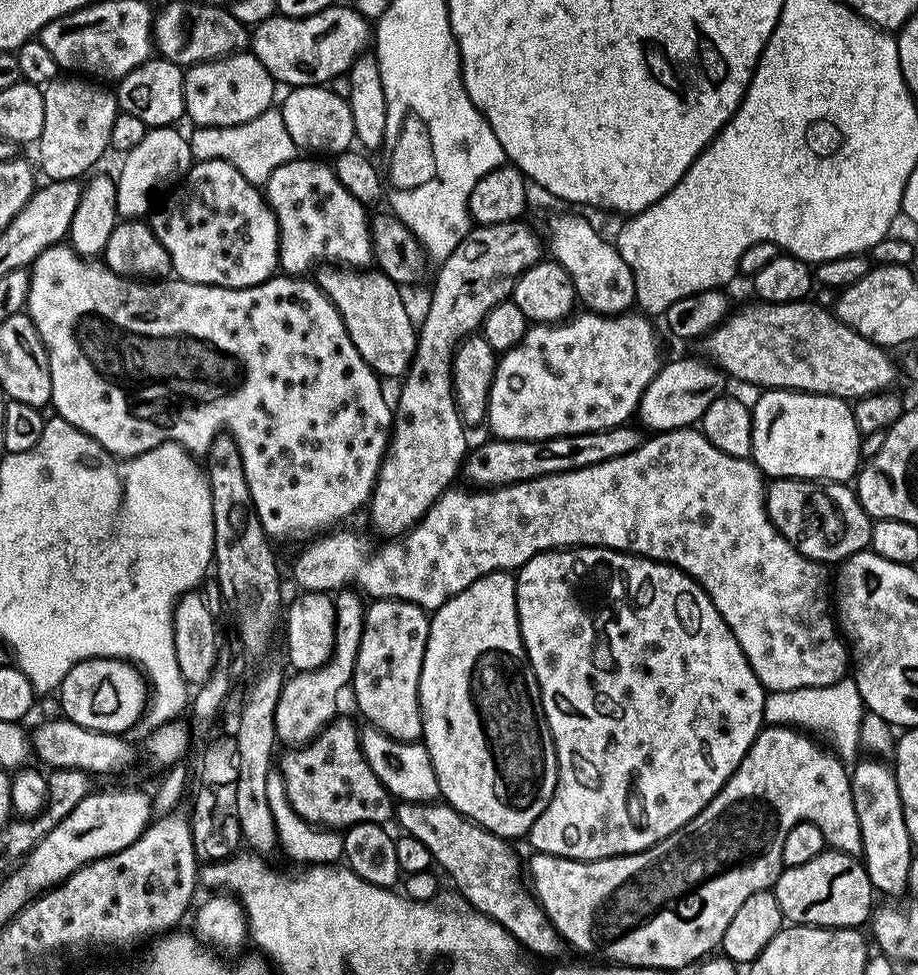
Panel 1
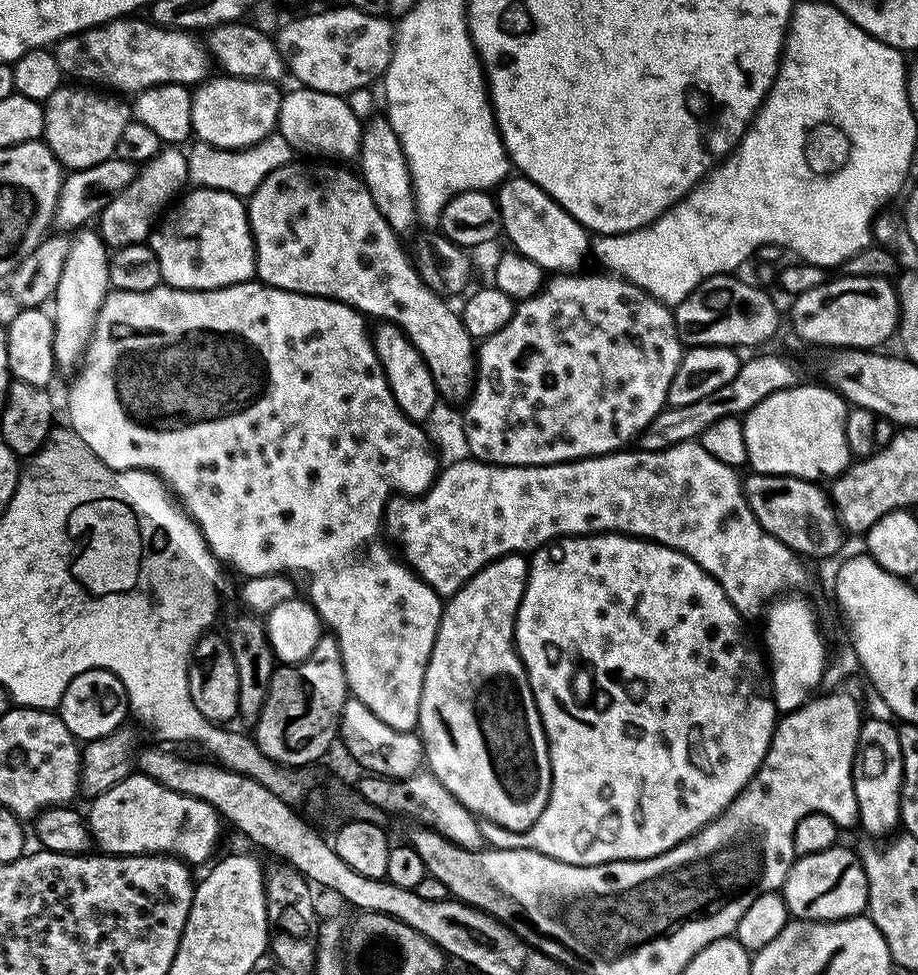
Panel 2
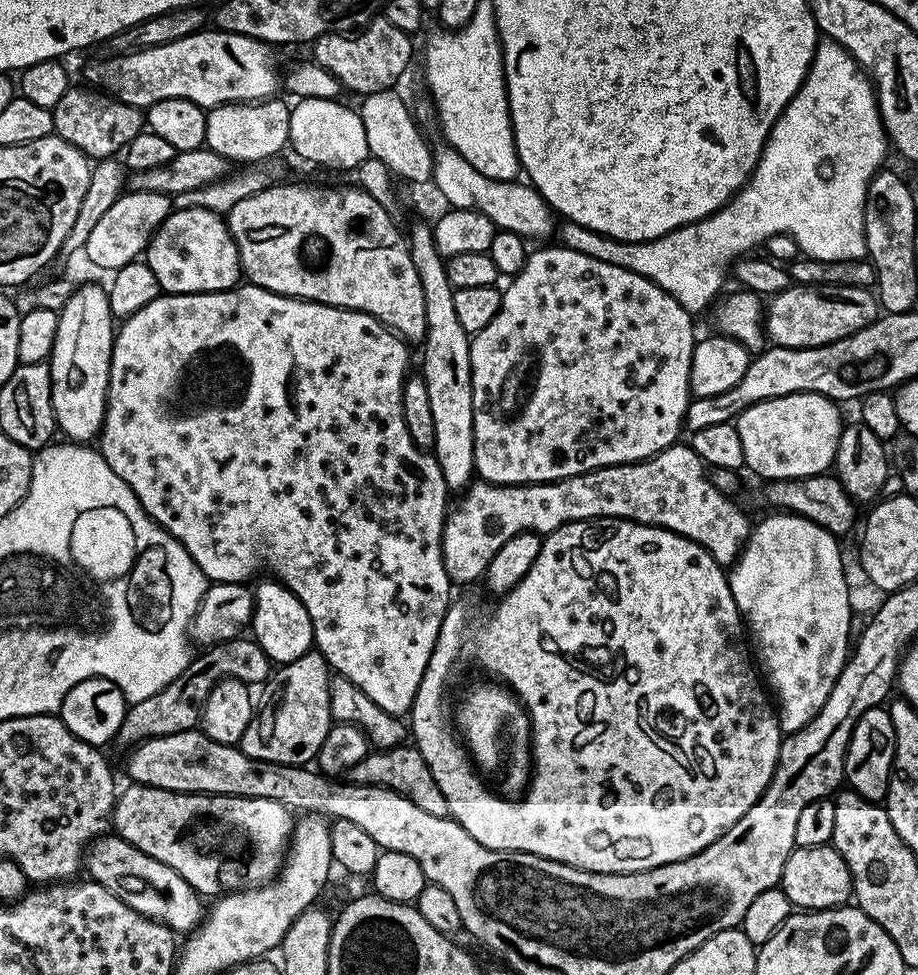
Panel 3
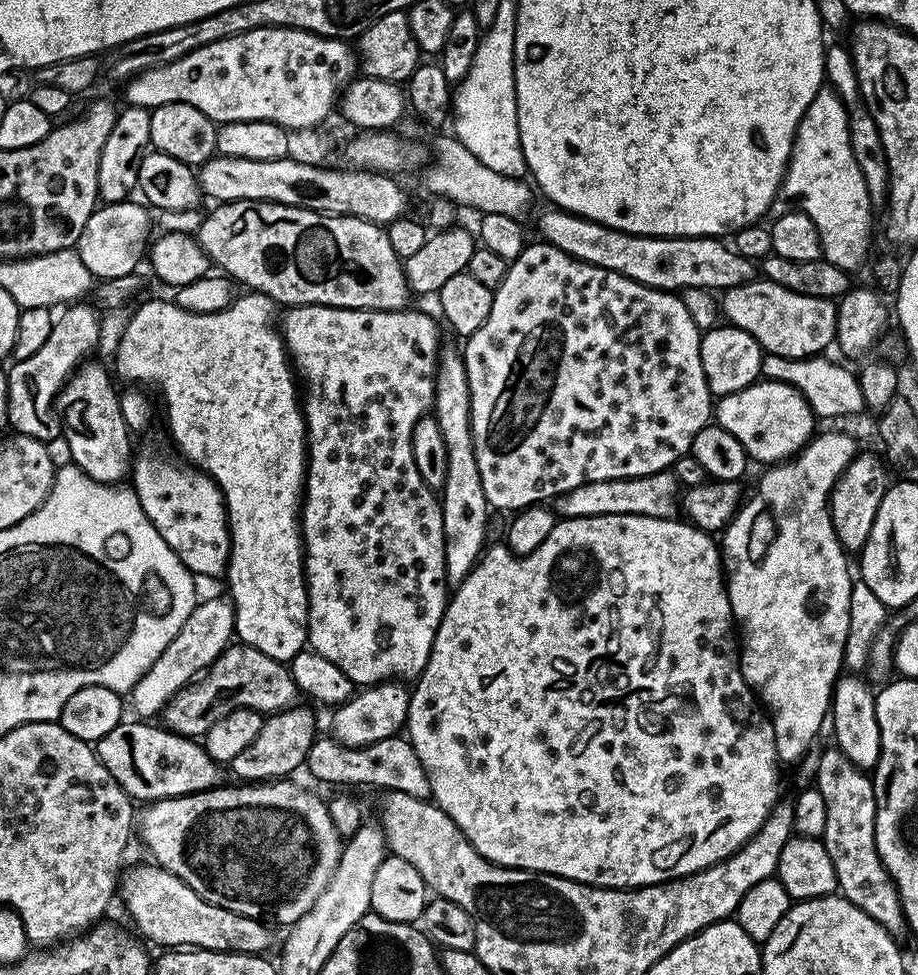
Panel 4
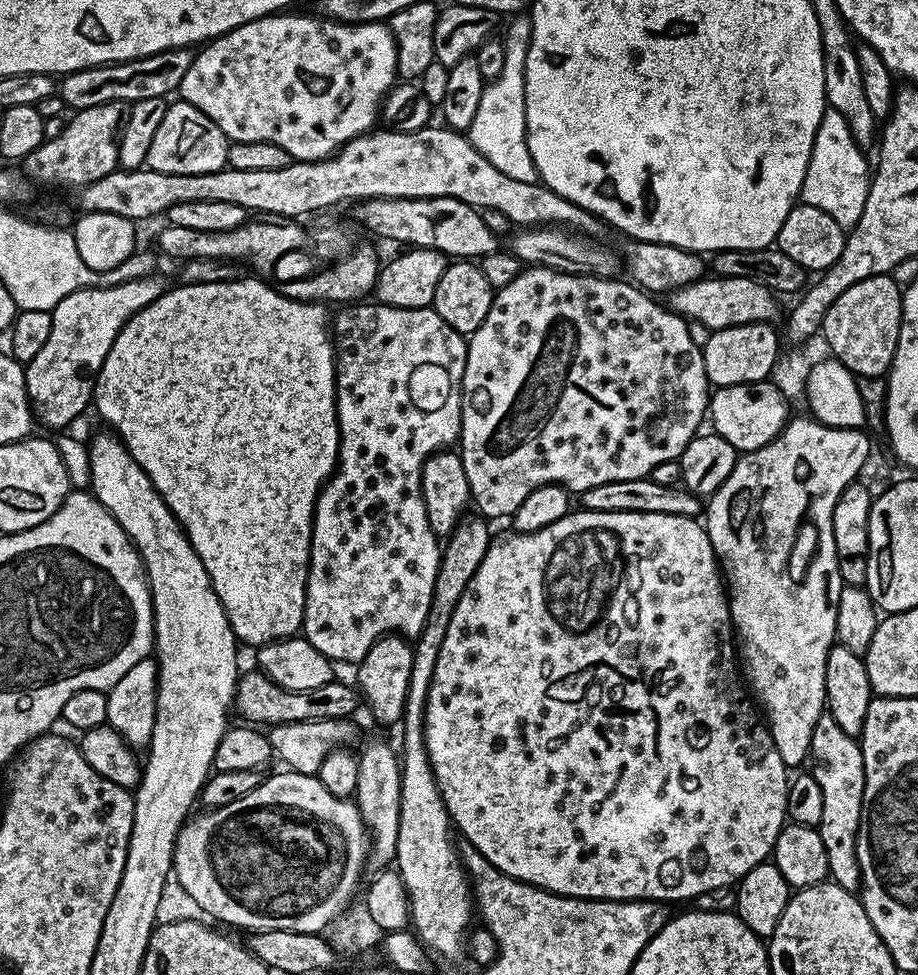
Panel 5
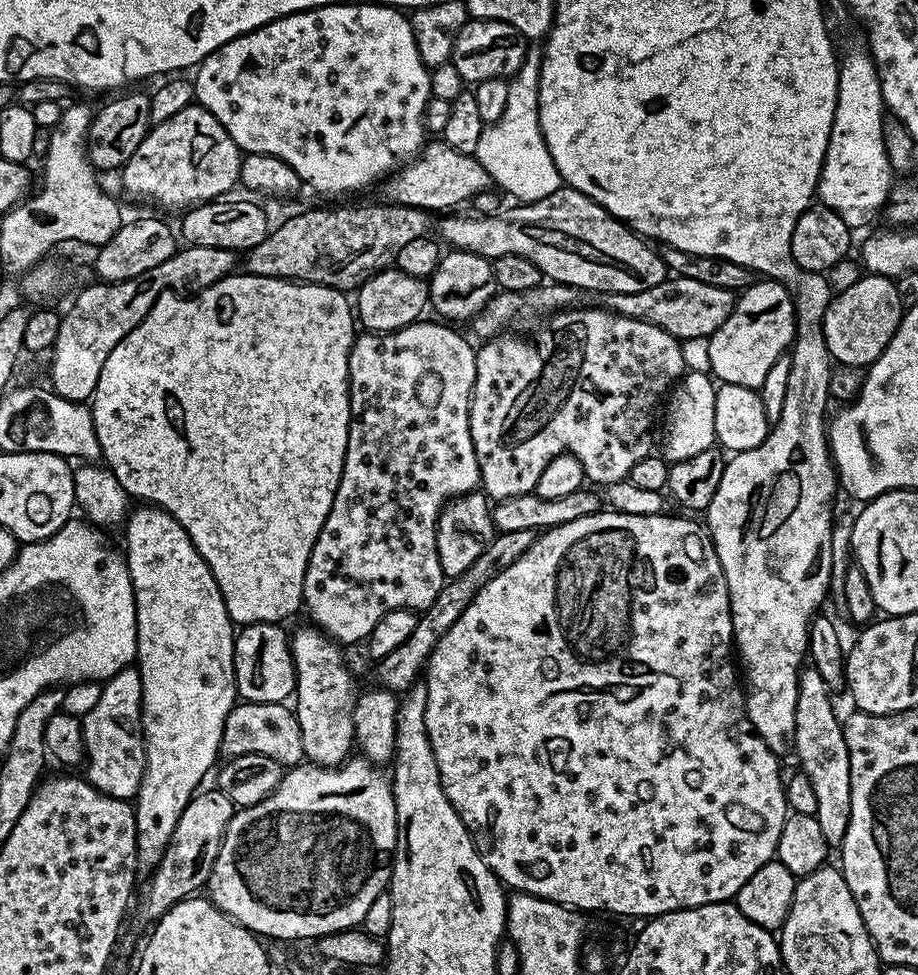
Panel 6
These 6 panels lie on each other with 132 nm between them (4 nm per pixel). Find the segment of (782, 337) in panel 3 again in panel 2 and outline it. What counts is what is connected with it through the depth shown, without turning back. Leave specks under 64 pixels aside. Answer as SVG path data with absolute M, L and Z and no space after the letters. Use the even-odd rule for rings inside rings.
M840 274L837 280L825 279L822 286L806 290L792 303L792 328L808 344L821 344L824 350L862 348L876 350L897 335L900 327L900 302L895 283L888 278Z

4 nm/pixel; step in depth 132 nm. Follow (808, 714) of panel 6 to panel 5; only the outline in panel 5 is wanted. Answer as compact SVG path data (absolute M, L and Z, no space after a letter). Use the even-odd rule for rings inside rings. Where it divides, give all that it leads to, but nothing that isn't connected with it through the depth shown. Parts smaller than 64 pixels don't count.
M827 714L818 718L812 735L811 759L816 765L810 768L818 786L822 786L822 822L820 837L822 846L826 846L826 862L831 883L842 886L850 893L860 887L860 867L856 835L862 818L862 794L866 786L866 770L862 762L860 741L855 736L846 734L838 722Z

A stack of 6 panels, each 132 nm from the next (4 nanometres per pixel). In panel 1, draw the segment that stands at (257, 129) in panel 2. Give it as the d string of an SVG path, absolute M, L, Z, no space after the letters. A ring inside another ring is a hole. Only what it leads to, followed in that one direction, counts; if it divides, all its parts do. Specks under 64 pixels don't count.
M241 50L218 60L193 64L184 74L184 111L193 125L201 128L234 127L250 122L264 111L271 109L272 95L278 85L272 75L258 62L251 51Z

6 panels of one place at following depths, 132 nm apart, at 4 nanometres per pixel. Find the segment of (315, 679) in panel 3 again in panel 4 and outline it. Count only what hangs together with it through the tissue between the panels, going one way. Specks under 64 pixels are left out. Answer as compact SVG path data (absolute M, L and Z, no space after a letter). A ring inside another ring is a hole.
M295 706L282 712L275 712L265 719L262 730L238 758L234 758L230 771L240 782L272 782L277 778L288 778L303 762L316 740L316 716L308 708Z

